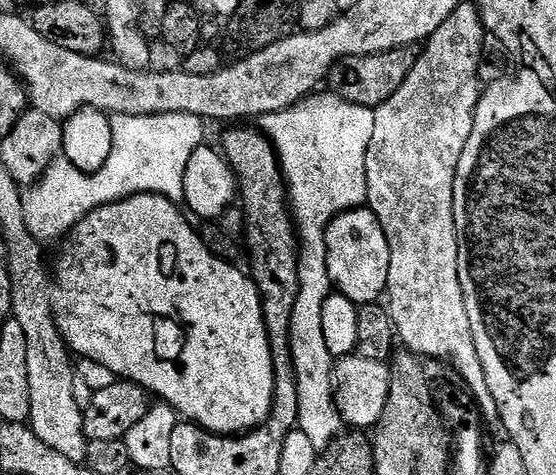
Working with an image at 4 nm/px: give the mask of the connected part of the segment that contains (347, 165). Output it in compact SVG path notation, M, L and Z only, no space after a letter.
M315 93L307 95L294 107L276 113L268 113L260 120L262 134L270 139L274 152L278 155L278 164L282 167L282 178L286 181L286 189L290 200L290 209L294 217L294 226L298 237L298 276L300 277L300 293L296 297L296 309L292 309L292 325L290 326L290 344L292 345L292 361L296 365L296 389L300 393L298 406L297 430L308 433L312 445L325 449L343 434L342 414L334 405L334 364L336 356L328 353L328 344L324 342L324 301L332 293L328 261L326 260L326 230L328 225L342 214L366 203L366 154L368 141L372 141L372 125L374 124L374 108L364 105L352 105L352 101L344 101L333 93Z

